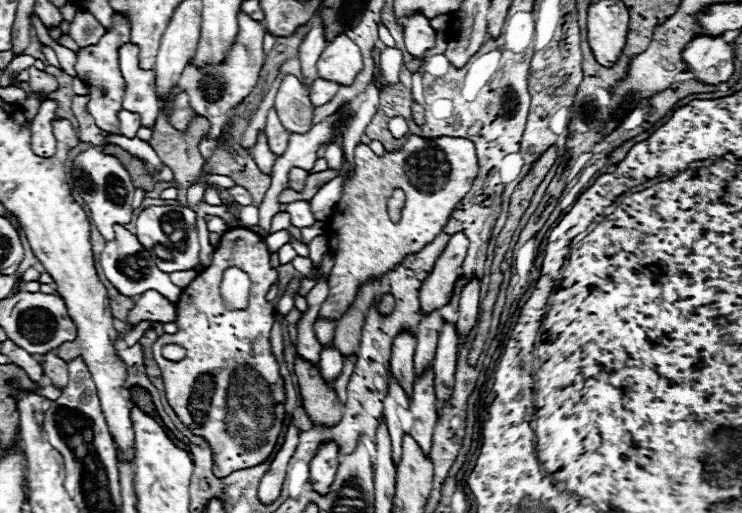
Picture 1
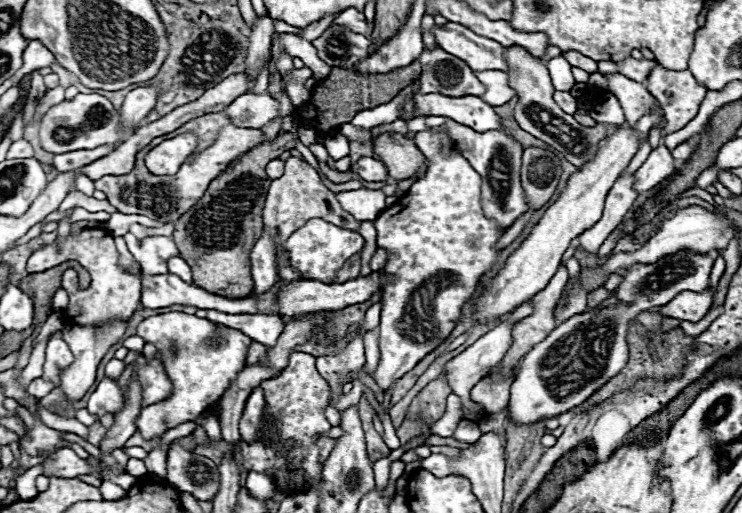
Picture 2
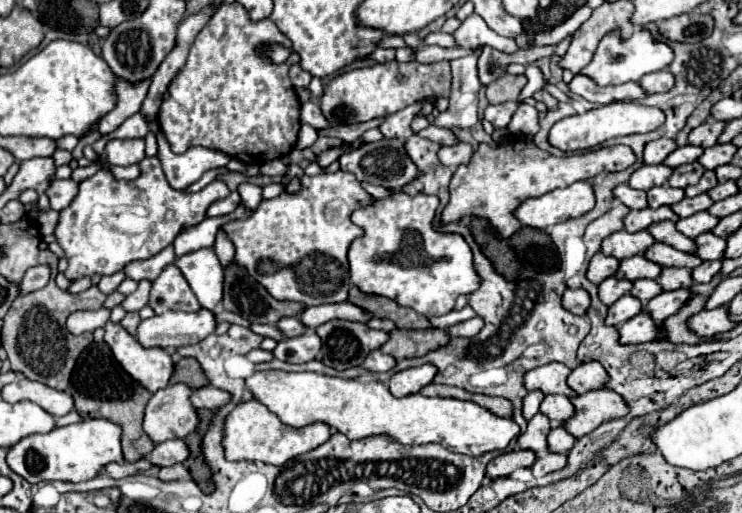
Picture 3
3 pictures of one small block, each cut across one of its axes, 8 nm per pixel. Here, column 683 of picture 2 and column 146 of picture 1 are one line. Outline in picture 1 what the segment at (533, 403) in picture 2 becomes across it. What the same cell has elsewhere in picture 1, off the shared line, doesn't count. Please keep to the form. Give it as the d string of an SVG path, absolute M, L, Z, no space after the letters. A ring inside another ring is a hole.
M116 224L114 226L114 232L116 232L116 238L106 242L104 246L104 252L100 254L100 266L104 270L104 276L108 278L108 282L122 294L122 296L128 296L128 298L134 298L134 296L140 296L144 294L146 290L156 290L160 292L162 296L168 296L168 300L172 302L178 302L182 290L178 286L174 286L168 278L166 272L158 270L150 252L138 242L138 238L128 232L124 226Z

